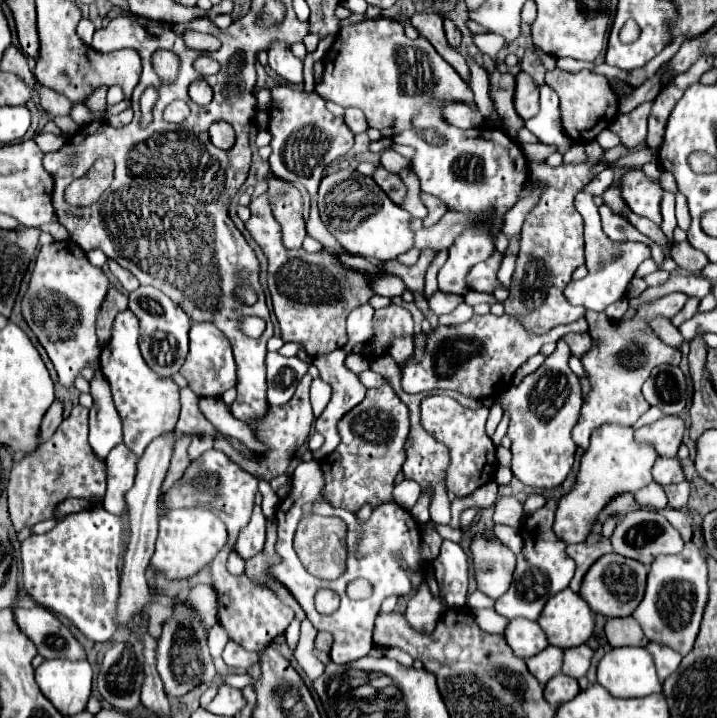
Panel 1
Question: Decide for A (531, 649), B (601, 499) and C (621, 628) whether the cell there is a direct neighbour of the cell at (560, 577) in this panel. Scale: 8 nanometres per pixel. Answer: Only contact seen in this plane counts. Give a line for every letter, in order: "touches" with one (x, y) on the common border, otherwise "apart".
A: touches (523, 618)
B: touches (553, 527)
C: apart

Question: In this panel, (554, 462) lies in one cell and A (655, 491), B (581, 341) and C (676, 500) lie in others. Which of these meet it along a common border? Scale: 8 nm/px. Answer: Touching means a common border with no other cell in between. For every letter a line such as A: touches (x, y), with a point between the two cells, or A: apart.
A: apart
B: touches (568, 346)
C: apart

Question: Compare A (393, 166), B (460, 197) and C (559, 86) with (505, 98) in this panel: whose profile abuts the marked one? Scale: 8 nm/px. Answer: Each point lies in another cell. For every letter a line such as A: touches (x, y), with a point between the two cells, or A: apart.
A: apart
B: touches (508, 134)
C: apart

